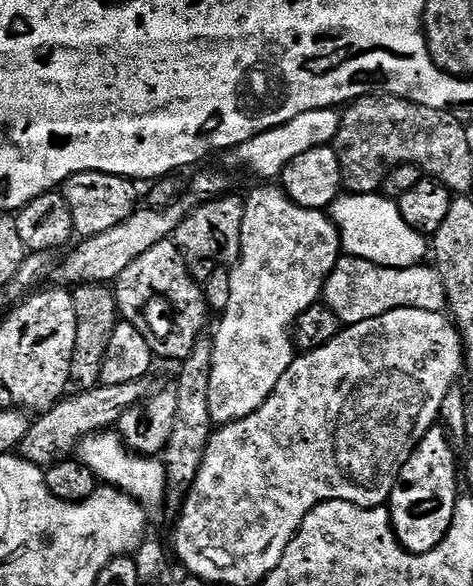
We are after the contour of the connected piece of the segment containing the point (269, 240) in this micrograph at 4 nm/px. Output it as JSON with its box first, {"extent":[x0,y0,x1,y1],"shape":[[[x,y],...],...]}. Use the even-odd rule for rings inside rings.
{"extent":[209,185,342,422],"shape":[[[275,185],[261,186],[264,186],[261,190],[244,198],[240,258],[230,270],[230,304],[219,315],[220,327],[211,339],[213,360],[209,378],[220,378],[224,386],[228,386],[228,382],[240,382],[240,386],[236,386],[240,398],[232,398],[232,402],[240,402],[240,406],[220,406],[220,410],[232,414],[232,422],[243,419],[236,410],[244,410],[244,418],[253,414],[272,395],[278,380],[282,380],[294,357],[296,320],[321,301],[323,281],[342,257],[340,233],[325,211],[307,210],[294,204]]]}

